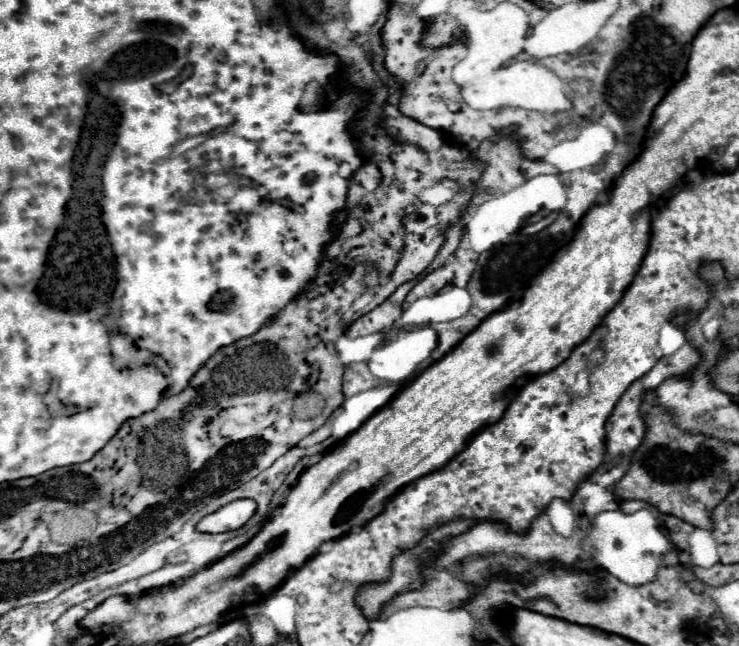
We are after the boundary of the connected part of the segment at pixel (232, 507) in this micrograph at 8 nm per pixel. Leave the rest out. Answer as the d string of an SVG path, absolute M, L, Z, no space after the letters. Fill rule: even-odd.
M235 500L223 508L219 508L217 512L205 516L199 524L197 530L199 532L209 532L209 534L219 534L219 532L231 532L231 530L239 530L241 526L245 526L249 522L249 518L257 512L257 504L255 500Z

